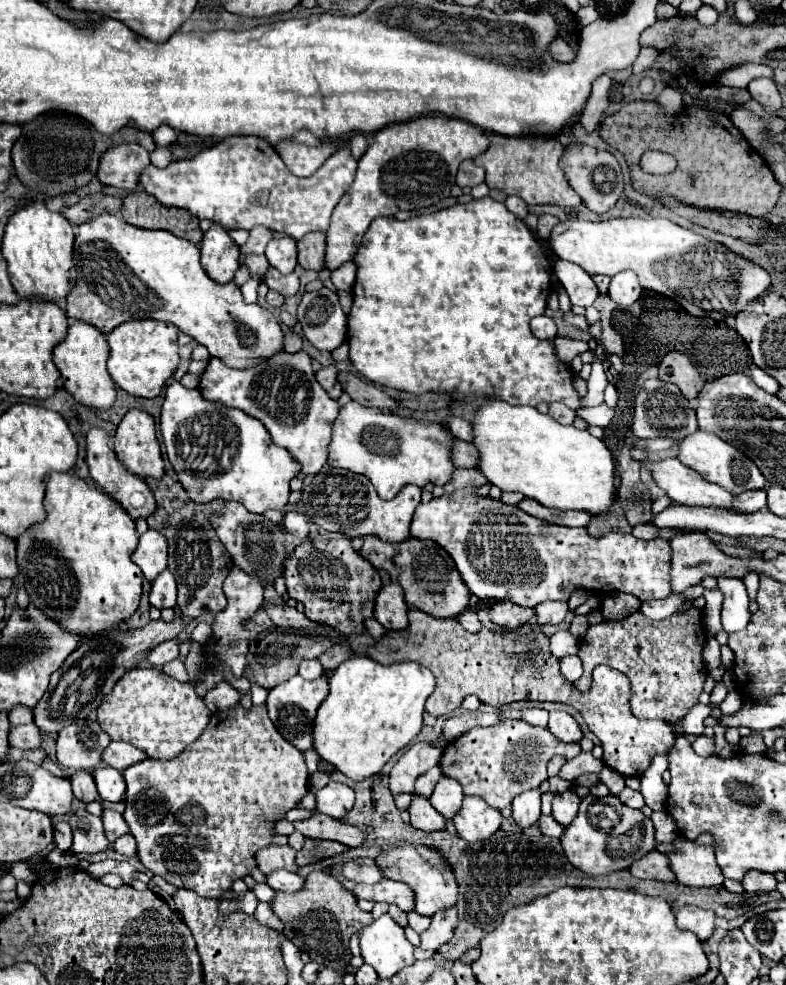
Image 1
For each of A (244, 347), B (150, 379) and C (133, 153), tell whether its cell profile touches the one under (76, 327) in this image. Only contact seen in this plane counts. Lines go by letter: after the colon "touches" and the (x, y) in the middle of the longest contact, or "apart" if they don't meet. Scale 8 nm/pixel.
A: touches (90, 323)
B: touches (106, 362)
C: apart

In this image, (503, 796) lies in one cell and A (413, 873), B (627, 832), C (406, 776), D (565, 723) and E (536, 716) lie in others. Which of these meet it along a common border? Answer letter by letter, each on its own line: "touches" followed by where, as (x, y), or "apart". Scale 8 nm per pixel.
A: apart
B: apart
C: touches (441, 758)
D: touches (560, 739)
E: touches (530, 723)

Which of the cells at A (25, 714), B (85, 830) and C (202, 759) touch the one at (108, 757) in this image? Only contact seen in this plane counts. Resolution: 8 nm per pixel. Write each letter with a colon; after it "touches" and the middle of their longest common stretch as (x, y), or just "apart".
A: apart
B: apart
C: touches (134, 763)

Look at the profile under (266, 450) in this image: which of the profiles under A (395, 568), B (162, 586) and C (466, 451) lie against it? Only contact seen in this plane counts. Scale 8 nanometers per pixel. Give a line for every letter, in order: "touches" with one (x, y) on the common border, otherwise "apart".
A: apart
B: apart
C: apart

